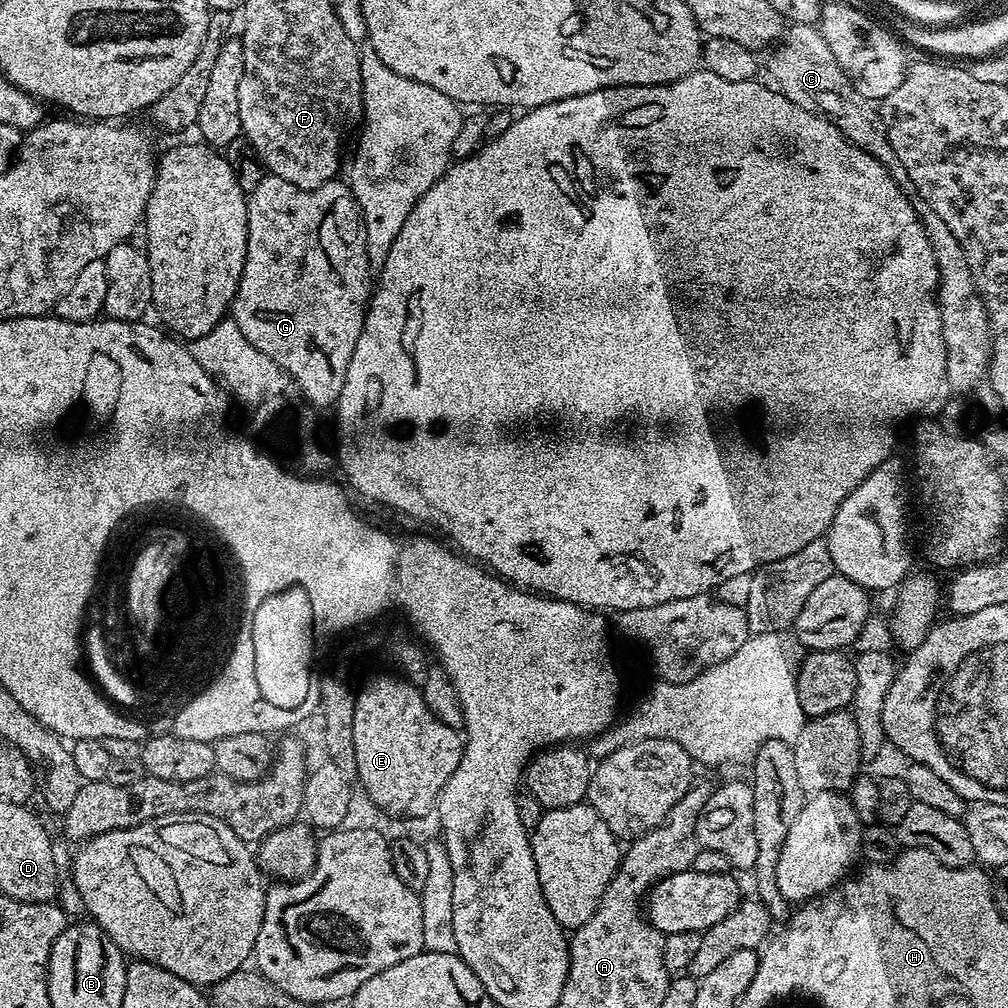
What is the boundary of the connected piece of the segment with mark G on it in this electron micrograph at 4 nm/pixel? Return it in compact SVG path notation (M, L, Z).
M265 174L262 182L258 182L258 187L247 193L248 245L246 246L244 269L240 275L238 290L235 298L232 299L230 309L230 319L236 323L238 330L242 330L242 334L246 334L246 342L250 342L250 346L262 350L262 354L266 354L266 358L273 360L295 382L299 395L305 396L304 400L316 410L331 409L340 399L340 391L346 382L346 370L350 366L350 358L354 358L354 346L358 342L358 334L362 334L364 314L368 310L370 293L374 288L374 272L368 259L364 216L360 213L360 207L351 187L347 183L340 183L339 179L334 179L329 184L318 186L318 190L302 190L298 186L294 186L294 182L286 182L286 178Z

